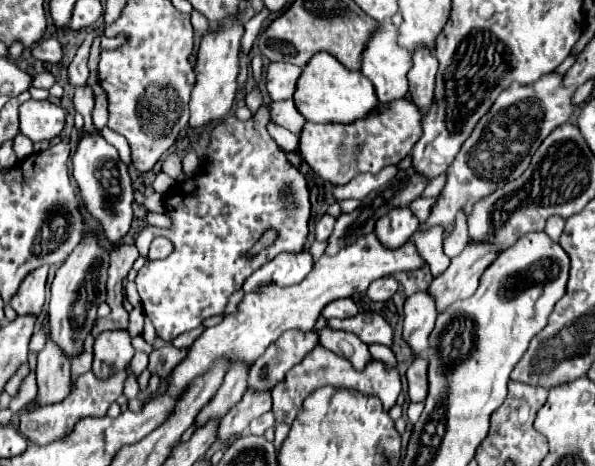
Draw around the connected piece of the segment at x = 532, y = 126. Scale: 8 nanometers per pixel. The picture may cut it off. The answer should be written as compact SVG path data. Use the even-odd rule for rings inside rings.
M549 72L531 86L513 82L509 88L505 88L493 102L491 110L481 118L481 122L477 122L473 134L463 142L457 158L447 170L445 188L435 200L429 218L423 222L423 228L429 230L433 226L441 226L443 238L447 238L455 228L459 210L469 216L479 200L503 188L507 182L519 178L529 168L539 144L557 126L565 124L573 116L575 106L571 98L575 88L577 86L565 88L563 74L559 72Z

